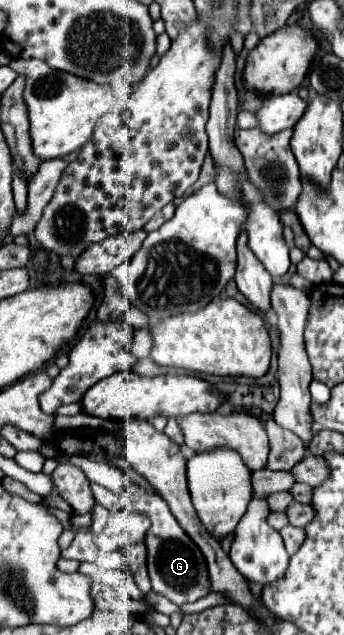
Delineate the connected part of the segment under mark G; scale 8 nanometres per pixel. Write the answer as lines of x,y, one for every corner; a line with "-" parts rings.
128,484
120,496
118,496
118,504
128,510
134,510
138,514
144,514
150,518
152,526
146,532
144,544
148,550
148,574
152,580
152,590
166,596
170,602
182,606
188,602
196,602
198,598
206,596
210,592
210,582
208,582
208,570
206,570
206,560
200,552
200,548
190,540
190,536
180,528
180,524
176,522
176,518
172,516
168,504
164,504
164,500
140,486
140,484

